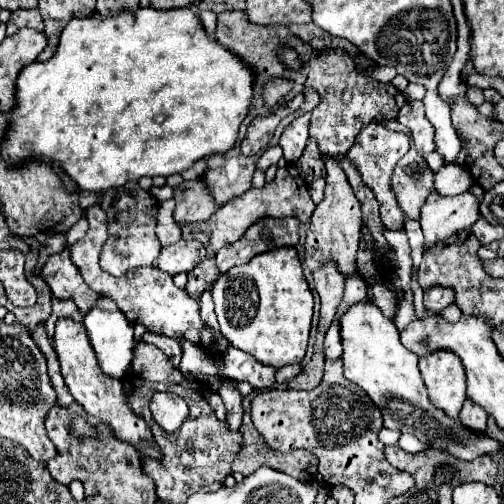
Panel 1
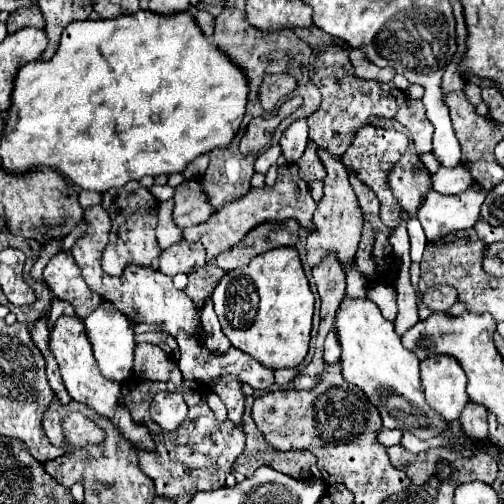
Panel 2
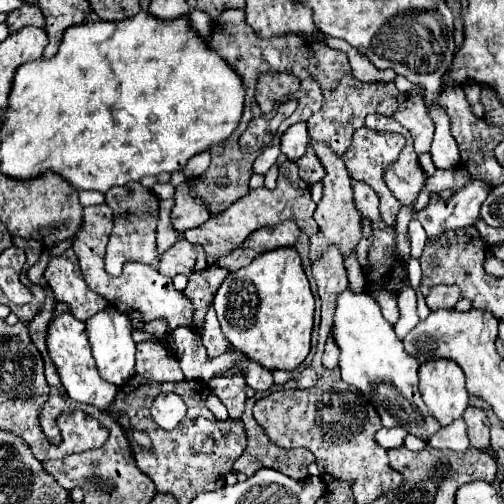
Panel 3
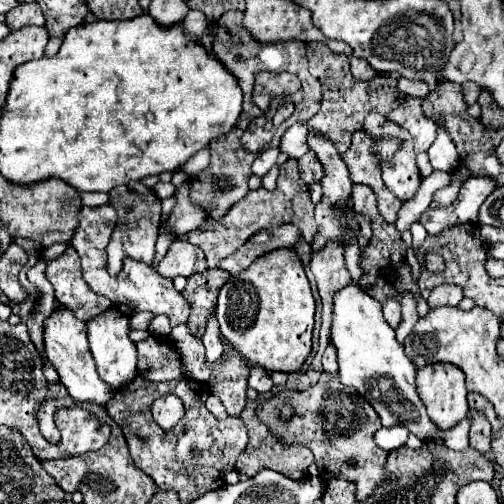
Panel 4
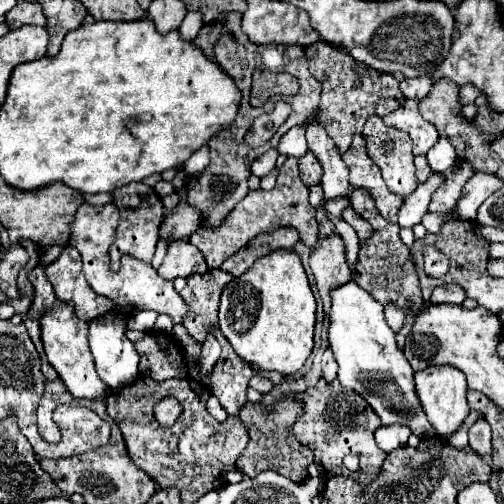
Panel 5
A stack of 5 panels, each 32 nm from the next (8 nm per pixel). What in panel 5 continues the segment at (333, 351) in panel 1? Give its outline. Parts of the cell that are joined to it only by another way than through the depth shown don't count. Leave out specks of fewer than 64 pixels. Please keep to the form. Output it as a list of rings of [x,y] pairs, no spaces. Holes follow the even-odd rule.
[[[324,350],[324,354],[322,354],[322,376],[324,376],[326,382],[334,382],[336,368],[338,366],[336,366],[336,360],[334,360],[332,352],[330,350]]]

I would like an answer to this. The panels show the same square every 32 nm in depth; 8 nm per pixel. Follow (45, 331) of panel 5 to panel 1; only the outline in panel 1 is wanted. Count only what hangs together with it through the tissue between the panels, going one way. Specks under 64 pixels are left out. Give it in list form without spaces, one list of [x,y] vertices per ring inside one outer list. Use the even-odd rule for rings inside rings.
[[[60,318],[56,322],[52,348],[58,356],[60,372],[64,376],[64,382],[66,382],[70,394],[74,396],[74,400],[78,404],[82,404],[88,414],[106,422],[112,428],[112,432],[118,440],[128,442],[140,454],[146,454],[146,456],[152,456],[152,458],[160,460],[160,450],[158,450],[158,446],[152,438],[152,430],[142,418],[134,416],[134,412],[130,410],[130,406],[126,402],[126,396],[124,396],[124,390],[122,390],[122,382],[116,380],[116,378],[110,378],[110,376],[104,376],[100,372],[100,366],[98,366],[98,360],[94,356],[94,350],[92,350],[92,344],[88,340],[84,324],[68,320],[68,318]]]

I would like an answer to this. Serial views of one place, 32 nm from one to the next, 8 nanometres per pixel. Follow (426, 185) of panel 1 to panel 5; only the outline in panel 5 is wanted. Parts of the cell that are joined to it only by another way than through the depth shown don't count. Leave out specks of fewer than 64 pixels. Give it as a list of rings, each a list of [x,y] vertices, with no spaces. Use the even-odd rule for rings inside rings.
[[[376,116],[370,120],[370,124],[366,122],[362,136],[366,138],[368,154],[382,170],[382,178],[386,186],[402,198],[412,194],[416,190],[416,168],[414,168],[412,142],[408,140],[408,136],[404,136],[404,132],[400,130],[392,130],[384,126],[384,122]],[[368,136],[382,140],[388,138],[392,140],[394,146],[386,150],[386,144],[368,144]]]

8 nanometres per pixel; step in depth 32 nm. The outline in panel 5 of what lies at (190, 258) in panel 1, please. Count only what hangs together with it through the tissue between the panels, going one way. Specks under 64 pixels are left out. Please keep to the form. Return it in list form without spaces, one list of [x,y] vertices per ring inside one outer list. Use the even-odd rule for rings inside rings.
[[[178,240],[172,246],[168,246],[168,254],[162,266],[158,268],[158,274],[164,280],[176,280],[178,276],[186,278],[194,272],[206,272],[206,270],[208,266],[202,252],[188,240]]]

